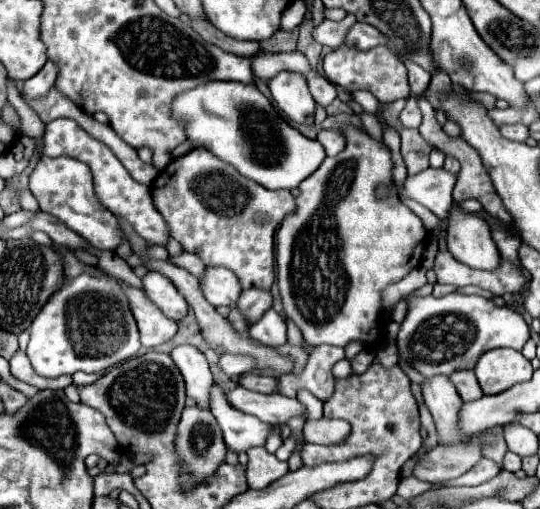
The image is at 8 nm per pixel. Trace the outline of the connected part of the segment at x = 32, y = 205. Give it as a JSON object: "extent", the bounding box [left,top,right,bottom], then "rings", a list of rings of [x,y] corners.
{"extent":[16,191,38,211],"rings":[[[16,191],[18,197],[20,197],[20,205],[22,209],[28,209],[28,211],[38,211],[38,201],[32,197],[30,191]]]}

